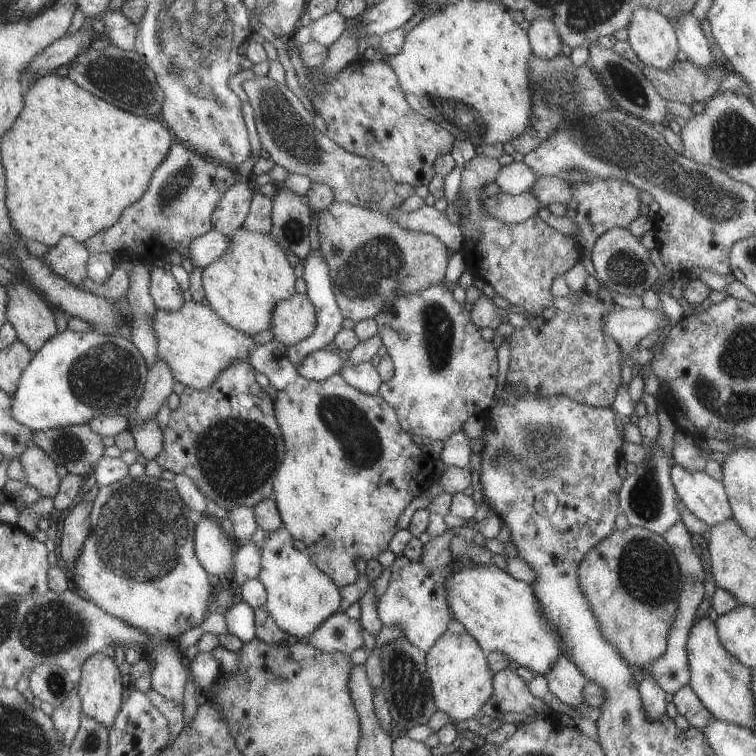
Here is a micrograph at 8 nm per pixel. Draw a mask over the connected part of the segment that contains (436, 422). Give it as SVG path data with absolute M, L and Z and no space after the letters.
M449 284L428 286L420 294L406 294L392 300L392 308L376 314L378 335L394 363L394 376L382 381L379 394L398 411L400 426L412 436L428 436L444 441L451 434L462 431L464 422L484 412L493 404L496 390L496 348L486 342L470 320L470 312L456 301Z

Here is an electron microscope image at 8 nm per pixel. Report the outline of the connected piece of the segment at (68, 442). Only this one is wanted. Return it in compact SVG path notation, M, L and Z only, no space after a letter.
M89 423L34 431L32 443L46 451L57 464L66 466L68 473L80 475L81 477L91 475L96 462L104 456L105 450L102 437L90 428Z

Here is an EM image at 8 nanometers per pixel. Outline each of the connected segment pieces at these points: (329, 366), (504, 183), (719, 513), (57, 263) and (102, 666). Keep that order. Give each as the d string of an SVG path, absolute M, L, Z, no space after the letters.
M320 349L312 352L312 354L308 354L295 367L300 377L320 381L328 378L328 376L332 376L332 374L336 374L336 372L339 373L342 366L344 366L344 361L340 354Z
M513 161L511 164L503 166L496 174L496 184L501 192L511 195L530 191L536 180L538 180L536 172L532 168L528 168L524 161Z
M674 464L670 471L673 486L686 508L708 526L719 525L733 518L727 487L704 471L684 470Z
M64 236L56 246L49 248L44 260L56 274L80 285L87 278L89 255L84 243L76 242L72 236Z
M106 653L93 654L77 670L83 714L110 728L122 704L122 676Z

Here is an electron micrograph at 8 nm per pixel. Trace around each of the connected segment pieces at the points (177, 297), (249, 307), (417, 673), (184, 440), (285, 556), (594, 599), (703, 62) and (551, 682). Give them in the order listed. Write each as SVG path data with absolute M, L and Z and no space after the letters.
M164 266L152 269L149 290L157 310L174 312L185 303L178 282Z
M240 227L230 236L226 252L203 268L200 292L228 326L252 337L270 328L275 306L294 294L296 279L282 248L266 234Z
M398 638L382 650L382 667L384 668L381 684L388 702L392 720L401 729L409 731L414 726L428 724L430 716L438 711L434 706L434 696L430 676L426 666L426 653L416 648L408 638Z
M234 362L228 366L212 386L196 390L188 385L179 396L179 406L171 412L163 435L163 449L155 458L163 470L189 476L205 498L230 512L236 506L254 507L270 498L275 500L274 482L278 479L284 460L282 427L274 416L274 402L256 381L255 368L249 362Z
M278 528L267 532L268 536L260 543L260 572L258 579L267 590L267 601L265 606L271 613L275 622L291 635L291 639L299 642L308 642L308 636L334 612L340 612L340 606L344 606L344 586L340 586L325 571L320 570L311 558L311 554L300 550L296 546L297 537L285 528Z
M631 526L624 530L612 530L610 536L600 542L579 562L579 575L584 594L591 600L592 610L599 616L599 624L608 642L619 648L628 666L636 670L650 665L667 652L668 634L672 620L679 610L680 592L679 561L670 543L661 534Z
M693 10L686 14L678 14L674 22L676 34L679 39L681 56L704 70L714 66L715 57L710 51L709 40L706 39L702 24L693 14Z
M560 654L559 661L545 677L550 691L564 704L578 708L584 705L584 686L587 680L578 670L578 666L572 664L564 654Z

